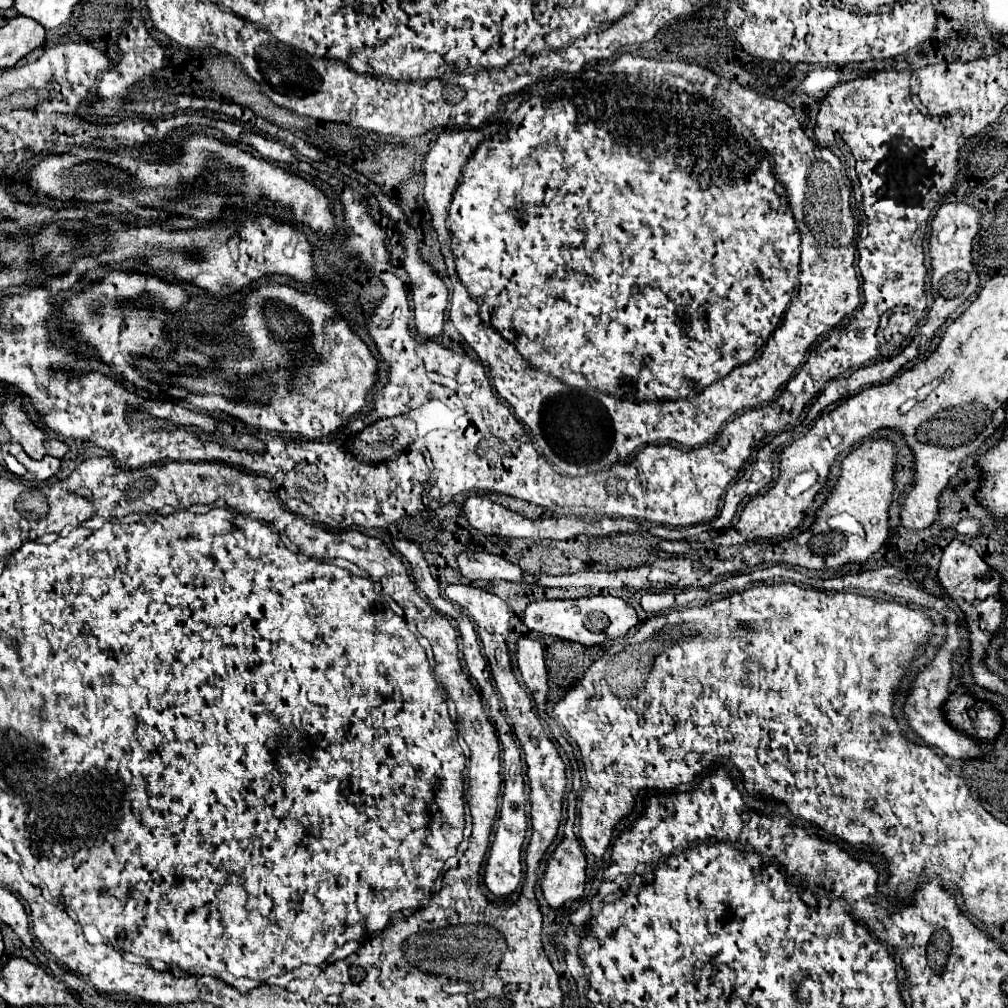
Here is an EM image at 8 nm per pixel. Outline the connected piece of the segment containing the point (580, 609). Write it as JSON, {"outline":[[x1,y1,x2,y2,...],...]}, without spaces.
{"outline":[[592,596,592,598,576,598,576,600,538,600,526,606,524,624,530,630,540,634,558,636,562,640,580,642,584,646,600,646,606,640,614,640,624,636,630,628,638,624,636,610,614,596]]}

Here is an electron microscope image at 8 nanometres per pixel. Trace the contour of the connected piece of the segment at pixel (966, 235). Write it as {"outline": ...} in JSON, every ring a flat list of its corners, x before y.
{"outline":[[958,202,942,204,932,218,928,250,930,250,930,266,932,266,930,292,934,294,934,302,928,310,928,318,926,318,924,326,920,328,920,332,926,334,928,338,948,320,948,316,964,300,968,300,968,296,978,286,978,274,972,264,972,246,974,246,974,238,980,230,980,220,982,220,982,212,978,212,976,208,972,208,968,204,958,204]]}

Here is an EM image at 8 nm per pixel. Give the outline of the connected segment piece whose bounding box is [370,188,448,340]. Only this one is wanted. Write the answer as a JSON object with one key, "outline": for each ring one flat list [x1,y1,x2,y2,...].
{"outline":[[370,188,370,192,374,194,374,198,378,200,380,212,388,218,392,218,395,223,395,230,400,235,400,244,402,245,402,268,408,274,408,282,410,282,410,292,412,292,412,308,414,308,414,328,418,332,418,336,430,340,440,336,442,332,442,324,444,324,444,310,448,304,448,290,444,286,444,282,440,280,440,276,436,274,436,270,426,264,420,254,418,254,418,242,416,242,416,230,406,222,402,208,398,204,394,204,390,198,386,198,378,188]]}

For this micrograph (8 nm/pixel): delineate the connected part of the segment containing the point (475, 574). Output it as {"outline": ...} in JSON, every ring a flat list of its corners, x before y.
{"outline":[[462,552,456,558,458,570,468,580,508,580,508,582,522,582,528,584,528,574,520,570,516,564,506,562,504,558,488,552]]}

